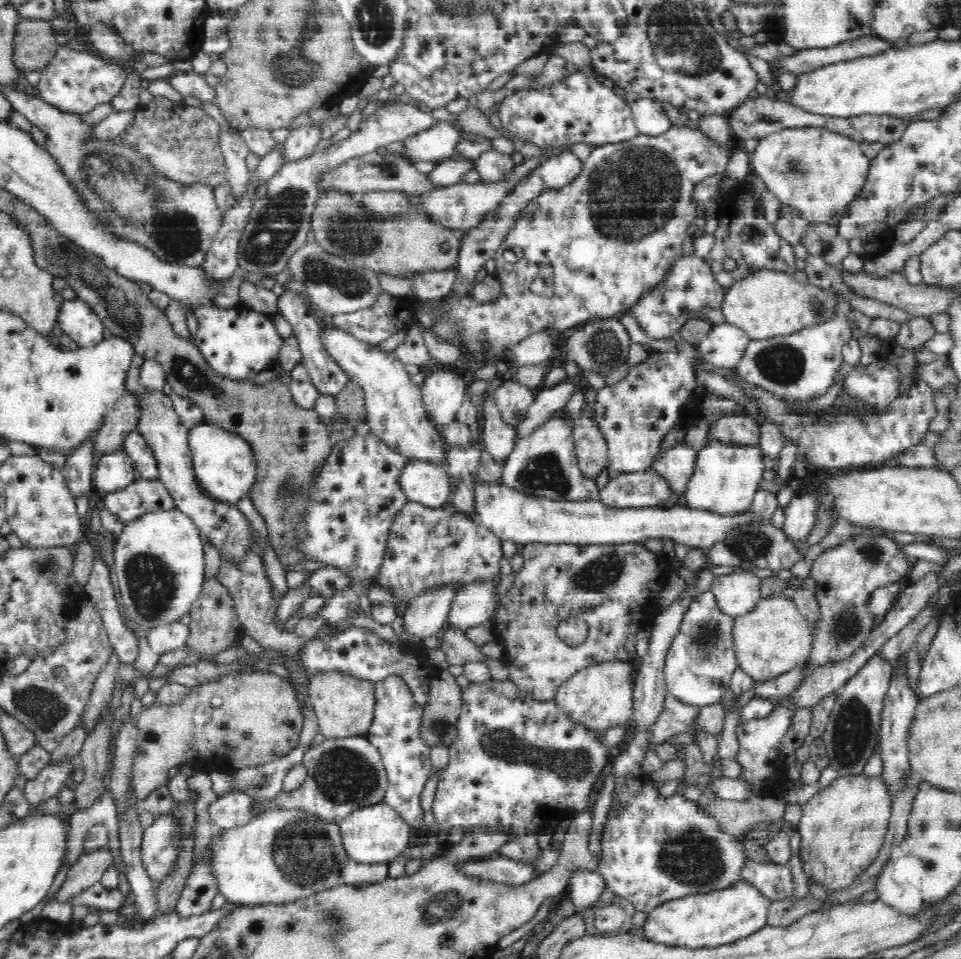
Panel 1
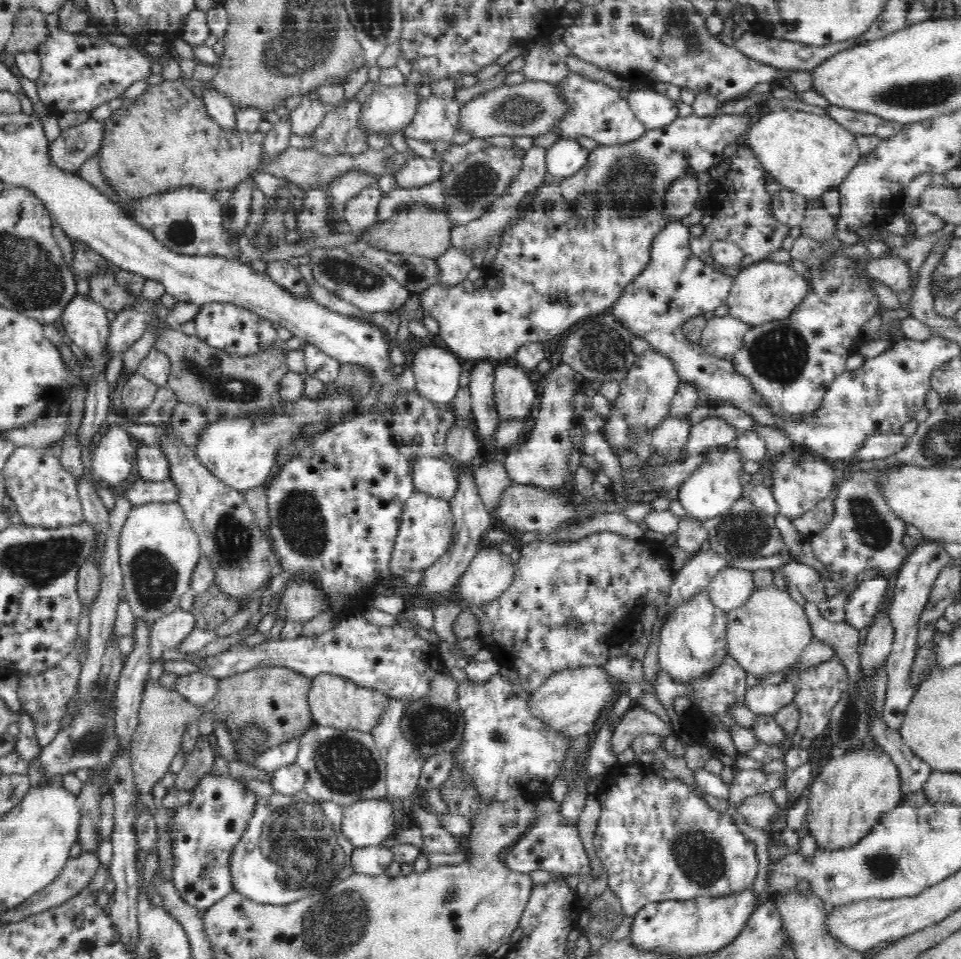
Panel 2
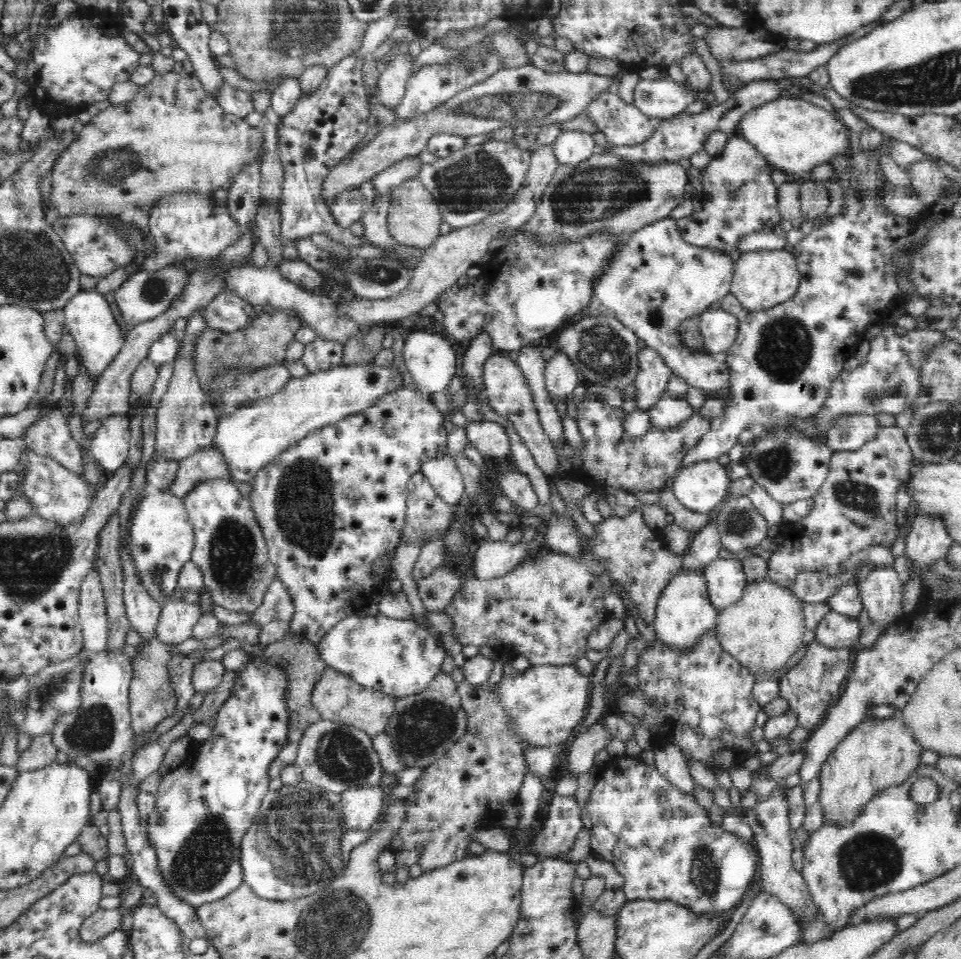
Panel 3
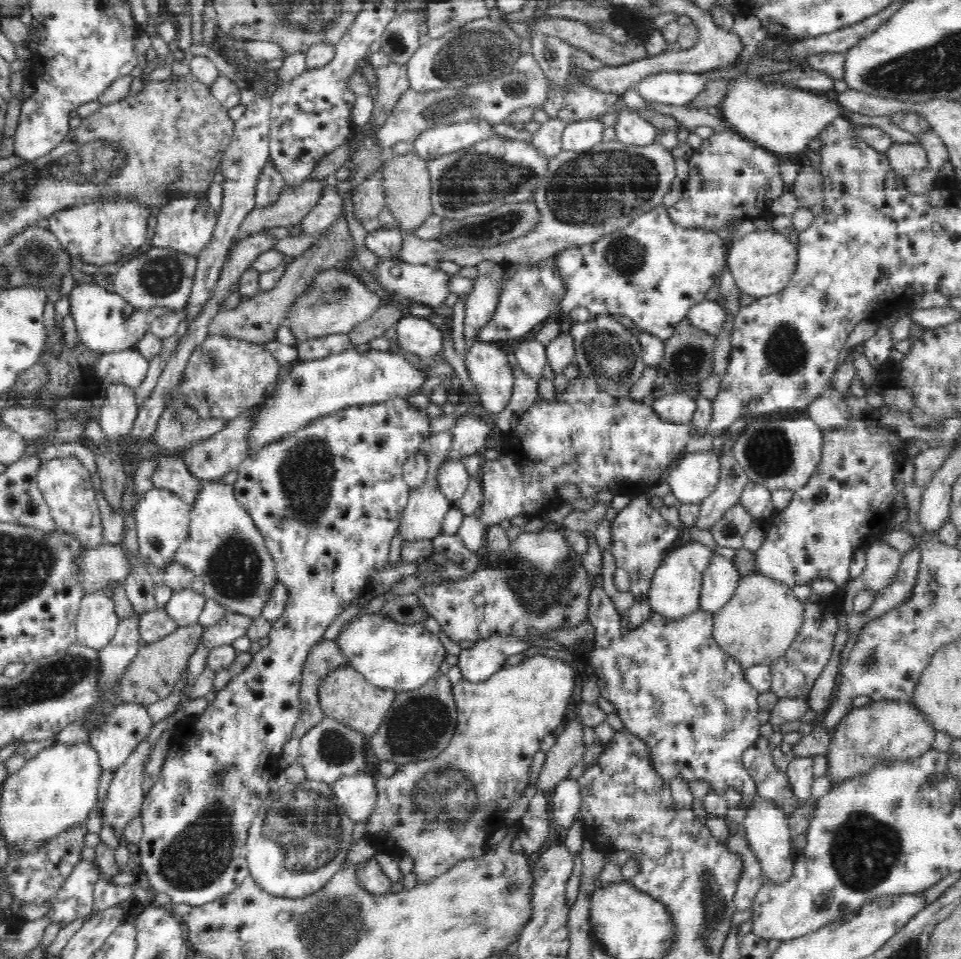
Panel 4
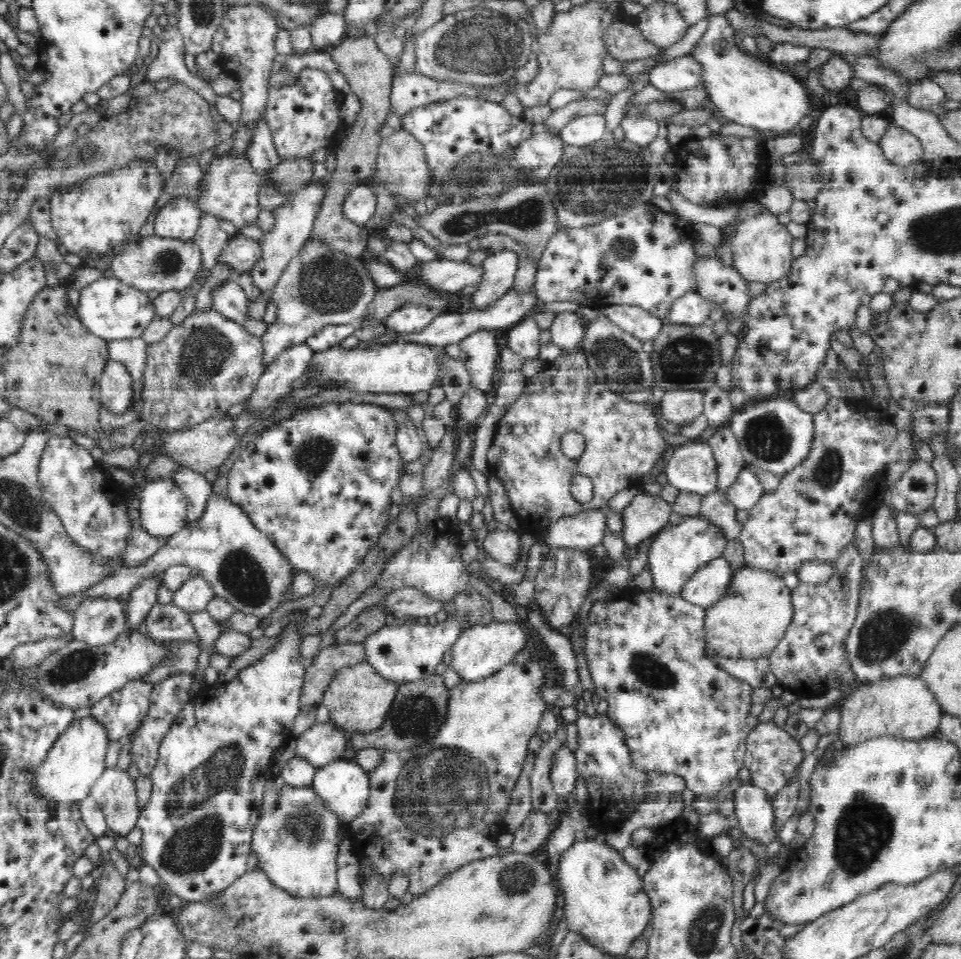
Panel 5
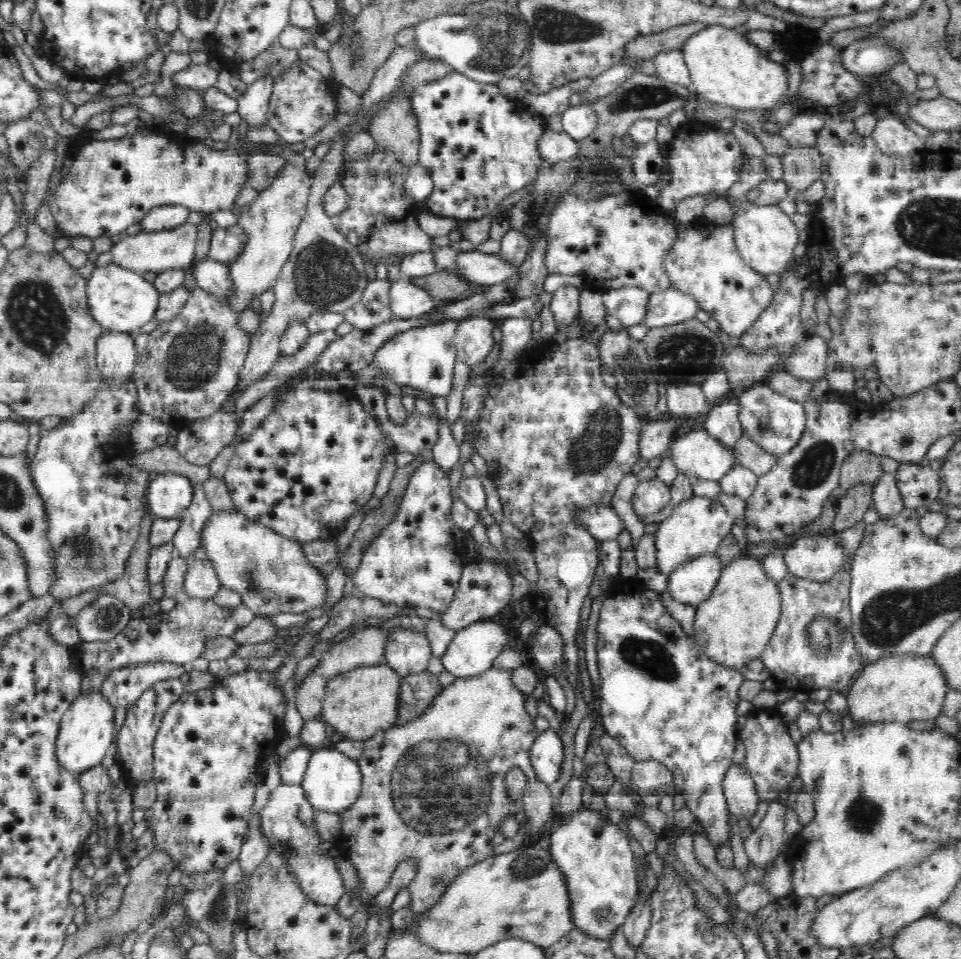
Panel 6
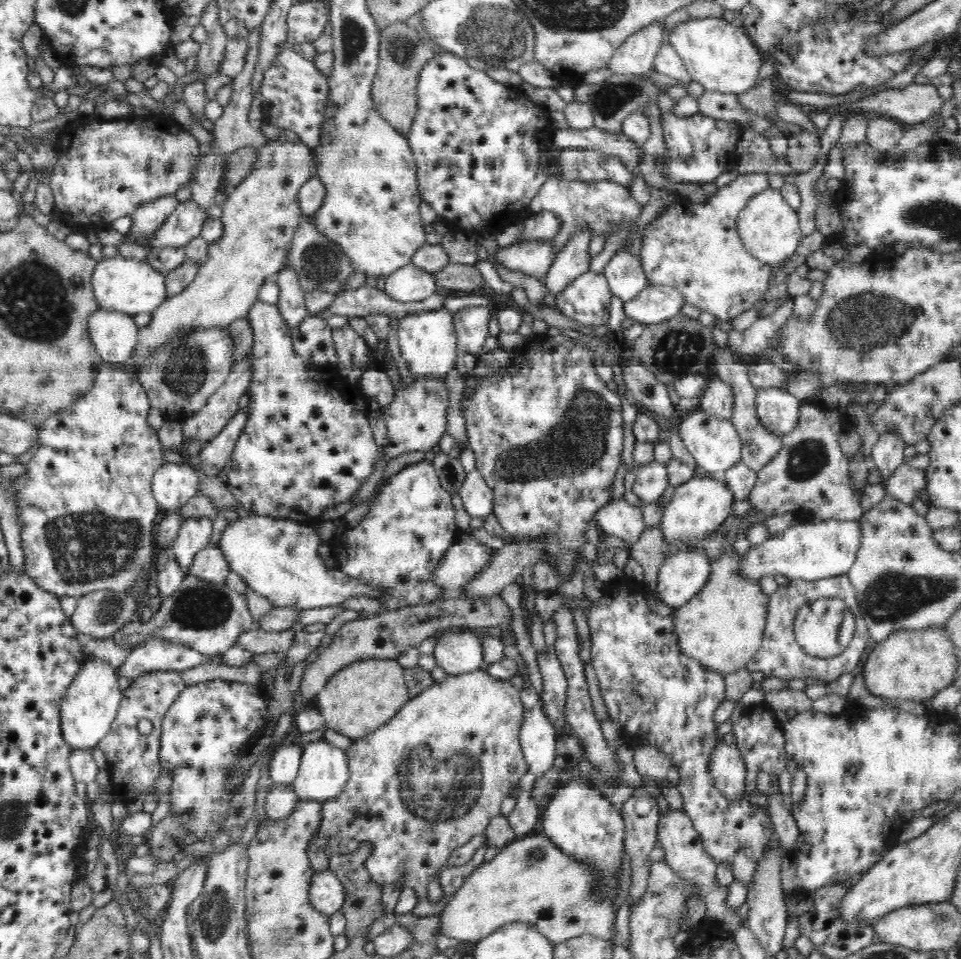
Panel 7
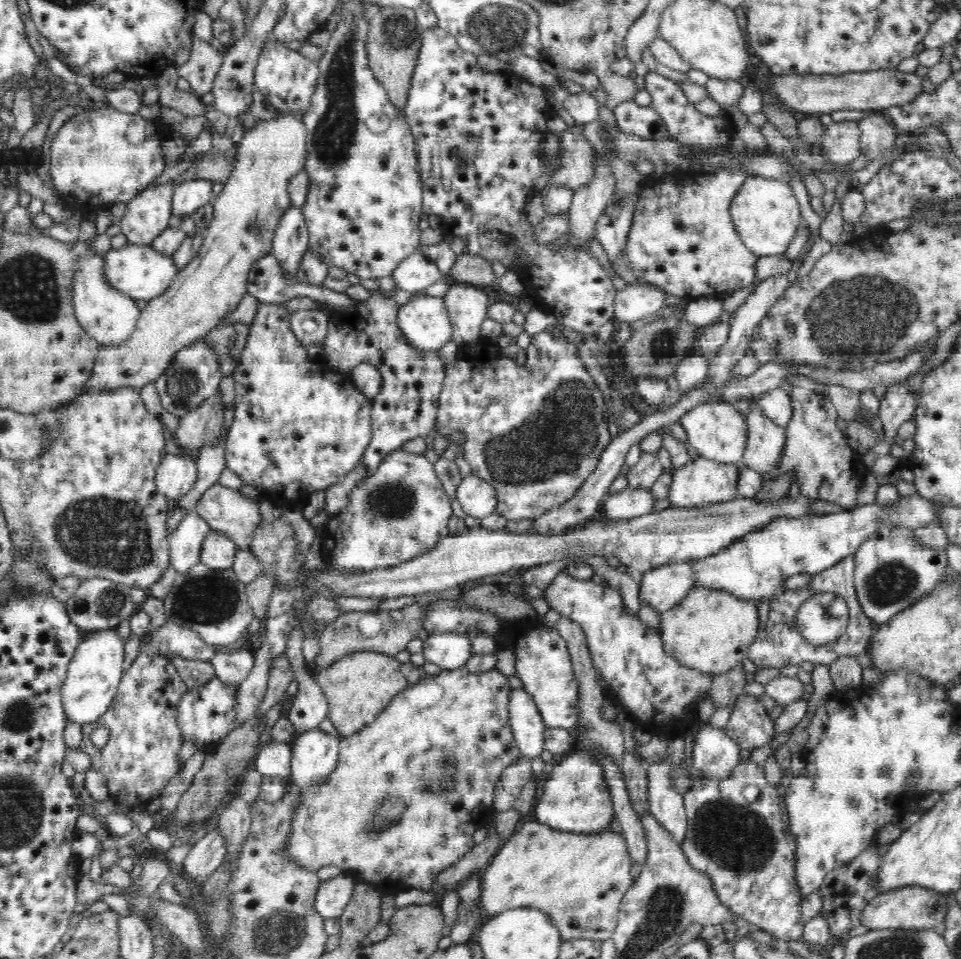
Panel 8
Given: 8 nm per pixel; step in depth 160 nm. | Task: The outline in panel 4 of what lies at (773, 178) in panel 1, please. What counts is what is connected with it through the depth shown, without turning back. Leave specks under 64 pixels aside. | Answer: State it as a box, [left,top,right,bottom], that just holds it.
[719,79,923,158]

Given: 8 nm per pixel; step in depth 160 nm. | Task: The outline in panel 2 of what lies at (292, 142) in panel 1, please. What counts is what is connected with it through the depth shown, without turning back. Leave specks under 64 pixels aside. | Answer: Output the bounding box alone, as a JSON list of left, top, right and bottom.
[288,93,330,138]

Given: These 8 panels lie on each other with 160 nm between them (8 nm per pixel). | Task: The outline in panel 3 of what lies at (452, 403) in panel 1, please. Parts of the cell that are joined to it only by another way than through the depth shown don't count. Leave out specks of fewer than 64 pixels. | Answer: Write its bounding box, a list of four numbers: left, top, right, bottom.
[397,331,458,394]

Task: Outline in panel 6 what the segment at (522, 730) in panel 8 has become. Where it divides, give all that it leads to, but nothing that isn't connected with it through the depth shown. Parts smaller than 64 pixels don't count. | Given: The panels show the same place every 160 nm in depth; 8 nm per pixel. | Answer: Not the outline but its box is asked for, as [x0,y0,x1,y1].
[531,729,564,785]

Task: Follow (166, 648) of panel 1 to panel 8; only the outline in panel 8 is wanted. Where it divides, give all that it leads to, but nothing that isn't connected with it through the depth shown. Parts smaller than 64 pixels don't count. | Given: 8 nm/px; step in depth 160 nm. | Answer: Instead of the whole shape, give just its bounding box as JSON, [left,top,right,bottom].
[199,530,237,570]

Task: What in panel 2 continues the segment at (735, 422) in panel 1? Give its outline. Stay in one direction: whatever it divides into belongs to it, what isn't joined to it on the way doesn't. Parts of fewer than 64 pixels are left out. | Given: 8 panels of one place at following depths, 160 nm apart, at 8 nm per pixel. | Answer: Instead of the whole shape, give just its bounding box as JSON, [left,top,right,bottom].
[687,415,744,455]

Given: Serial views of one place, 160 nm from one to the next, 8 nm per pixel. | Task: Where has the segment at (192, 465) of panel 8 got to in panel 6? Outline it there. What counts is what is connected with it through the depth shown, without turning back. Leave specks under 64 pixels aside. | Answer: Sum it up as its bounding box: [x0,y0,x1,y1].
[146,474,193,521]

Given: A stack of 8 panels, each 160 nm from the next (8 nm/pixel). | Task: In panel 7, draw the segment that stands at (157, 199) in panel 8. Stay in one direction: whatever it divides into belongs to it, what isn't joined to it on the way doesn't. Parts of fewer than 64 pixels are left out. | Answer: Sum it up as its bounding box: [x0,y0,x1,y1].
[129,196,179,236]

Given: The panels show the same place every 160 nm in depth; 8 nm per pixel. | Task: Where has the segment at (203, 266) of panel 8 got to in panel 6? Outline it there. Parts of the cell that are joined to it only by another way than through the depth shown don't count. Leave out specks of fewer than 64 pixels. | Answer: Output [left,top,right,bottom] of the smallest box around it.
[229,165,312,313]

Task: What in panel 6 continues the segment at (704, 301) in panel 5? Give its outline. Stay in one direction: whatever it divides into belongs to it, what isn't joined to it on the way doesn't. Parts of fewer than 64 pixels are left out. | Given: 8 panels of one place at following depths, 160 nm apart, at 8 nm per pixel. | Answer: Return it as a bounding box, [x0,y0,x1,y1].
[646,288,700,329]

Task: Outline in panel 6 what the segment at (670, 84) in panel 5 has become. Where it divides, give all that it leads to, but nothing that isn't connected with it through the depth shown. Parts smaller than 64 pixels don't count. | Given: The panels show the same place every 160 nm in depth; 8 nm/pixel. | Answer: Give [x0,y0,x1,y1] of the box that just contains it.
[653,51,691,87]

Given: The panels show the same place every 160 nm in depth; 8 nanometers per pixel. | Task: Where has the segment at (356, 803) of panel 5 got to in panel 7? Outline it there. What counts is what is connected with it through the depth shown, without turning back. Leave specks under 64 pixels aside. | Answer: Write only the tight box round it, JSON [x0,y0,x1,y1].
[291,739,351,804]

